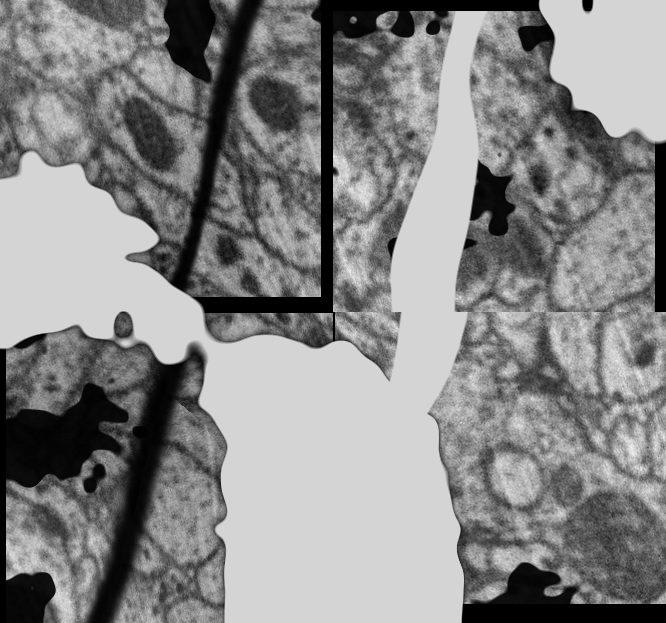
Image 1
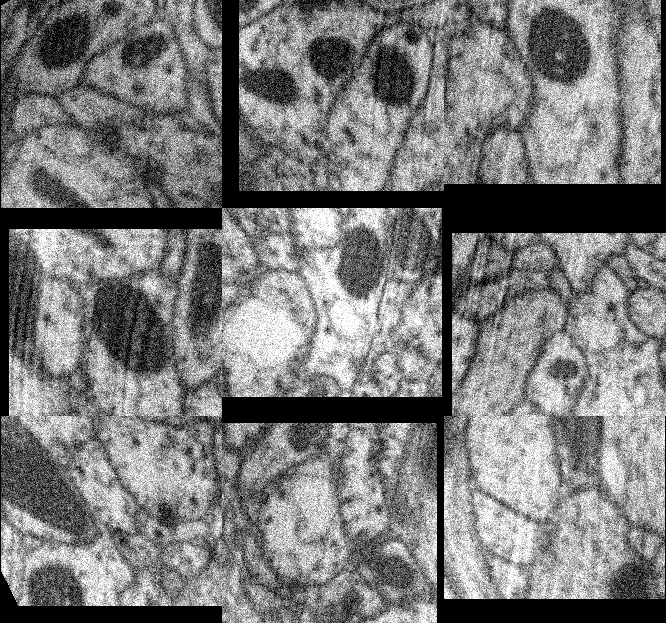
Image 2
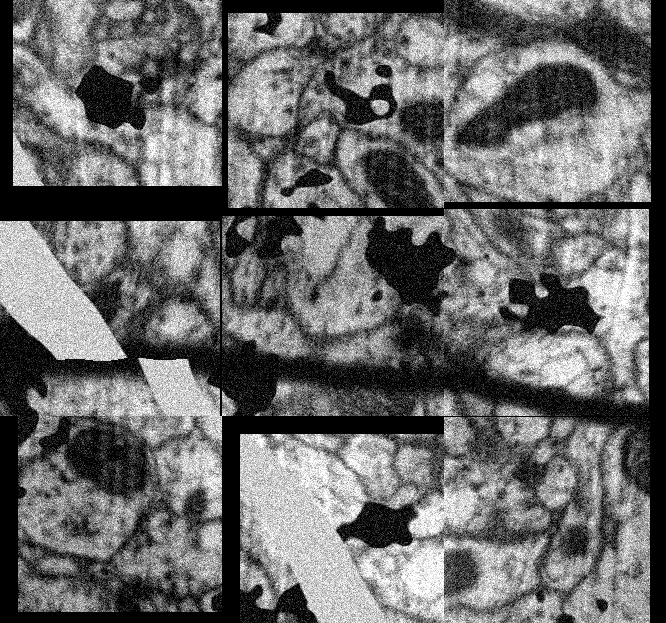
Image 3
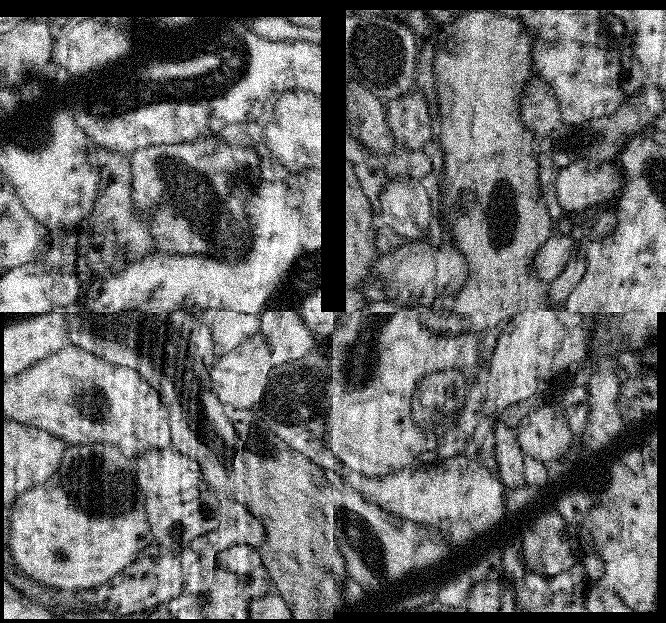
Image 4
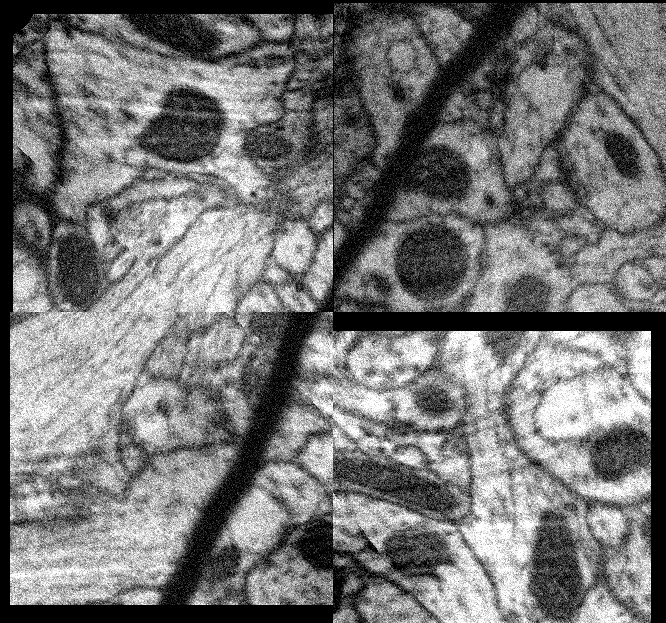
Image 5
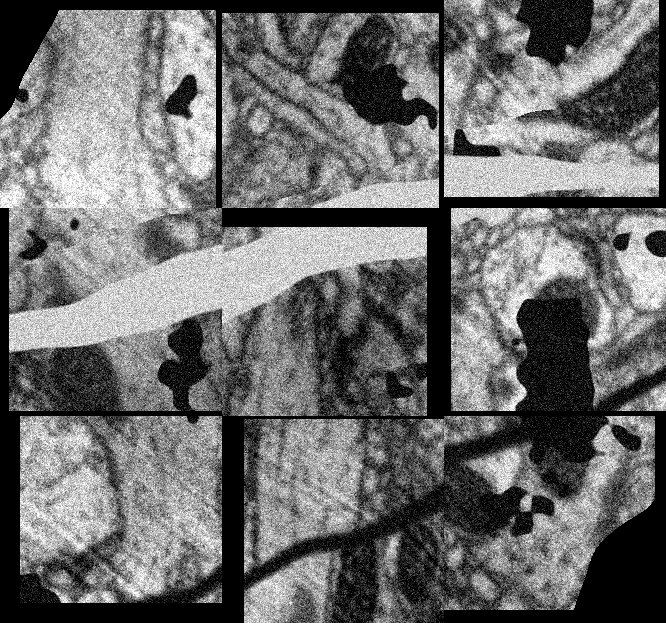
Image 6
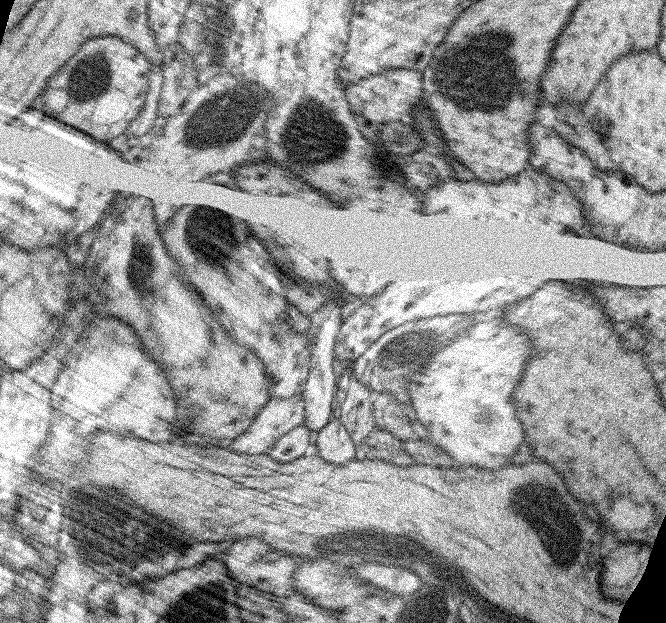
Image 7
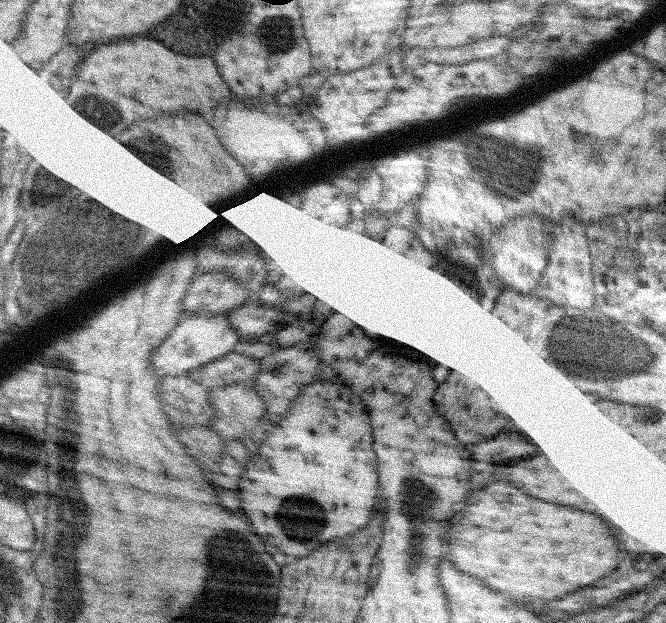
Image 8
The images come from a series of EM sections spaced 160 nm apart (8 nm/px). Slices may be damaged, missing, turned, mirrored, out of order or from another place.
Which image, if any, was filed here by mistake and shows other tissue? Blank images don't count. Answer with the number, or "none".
6

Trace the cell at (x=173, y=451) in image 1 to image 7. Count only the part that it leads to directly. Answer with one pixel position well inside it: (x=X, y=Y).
(x=480, y=90)

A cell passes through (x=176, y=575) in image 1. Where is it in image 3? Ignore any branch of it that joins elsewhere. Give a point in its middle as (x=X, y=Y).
(x=120, y=481)

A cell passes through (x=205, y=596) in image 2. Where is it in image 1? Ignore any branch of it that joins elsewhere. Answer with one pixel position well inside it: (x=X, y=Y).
(x=623, y=540)

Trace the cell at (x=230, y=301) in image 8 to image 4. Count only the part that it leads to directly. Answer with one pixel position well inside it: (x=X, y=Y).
(x=300, y=294)

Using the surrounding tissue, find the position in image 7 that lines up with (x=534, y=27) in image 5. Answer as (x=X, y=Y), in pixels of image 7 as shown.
(x=0, y=222)

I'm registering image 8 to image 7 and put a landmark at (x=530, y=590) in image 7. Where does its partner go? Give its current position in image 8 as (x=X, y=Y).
(x=126, y=602)

